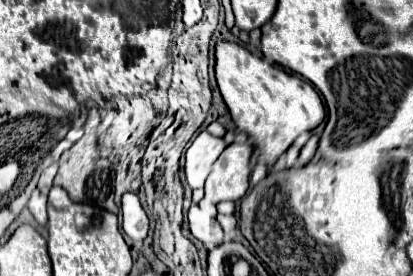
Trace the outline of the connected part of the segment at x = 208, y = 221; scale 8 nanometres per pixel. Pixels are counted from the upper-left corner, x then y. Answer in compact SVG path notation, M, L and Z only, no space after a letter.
M201 200L199 204L193 204L189 208L189 230L191 234L205 244L207 250L213 250L215 246L219 246L223 242L223 230L219 226L219 222L215 220L215 206Z

